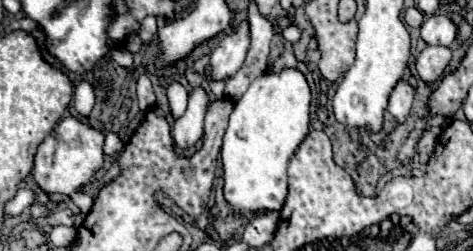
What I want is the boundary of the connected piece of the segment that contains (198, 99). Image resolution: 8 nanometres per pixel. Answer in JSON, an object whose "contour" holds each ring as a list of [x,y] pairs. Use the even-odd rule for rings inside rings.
{"contour":[[[196,88],[190,92],[188,108],[186,108],[184,116],[180,120],[176,120],[172,126],[172,138],[180,150],[194,148],[194,144],[202,138],[206,102],[208,102],[208,96],[202,88]]]}

